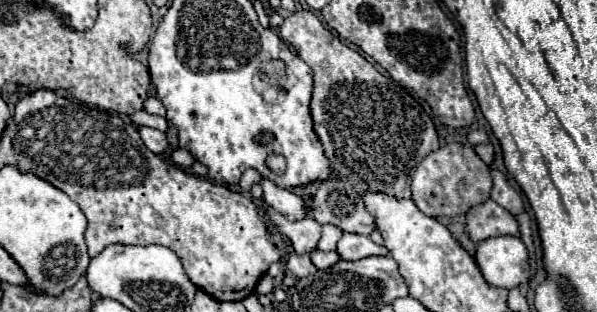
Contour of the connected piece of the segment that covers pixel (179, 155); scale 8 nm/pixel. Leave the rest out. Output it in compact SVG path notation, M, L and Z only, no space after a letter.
M182 148L174 150L170 158L172 158L174 164L178 164L178 166L182 166L182 168L190 168L190 166L194 164L194 158L190 156L190 152L186 152L186 150L182 150Z

